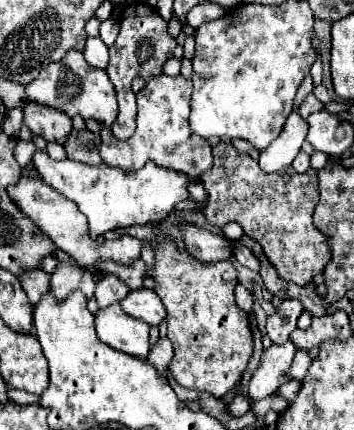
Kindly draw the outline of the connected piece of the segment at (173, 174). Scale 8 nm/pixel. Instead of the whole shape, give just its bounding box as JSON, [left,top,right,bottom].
[33,151,189,239]

